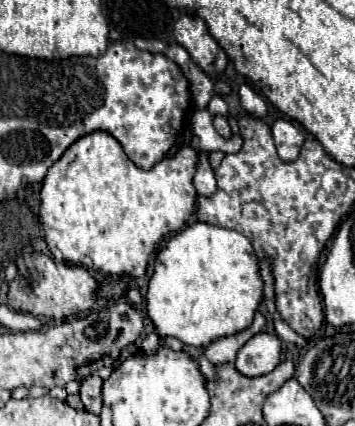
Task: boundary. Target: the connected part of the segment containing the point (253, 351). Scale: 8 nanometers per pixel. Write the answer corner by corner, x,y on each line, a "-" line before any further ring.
255,334
237,354
235,368
245,376
263,376
281,362
281,342
277,334

